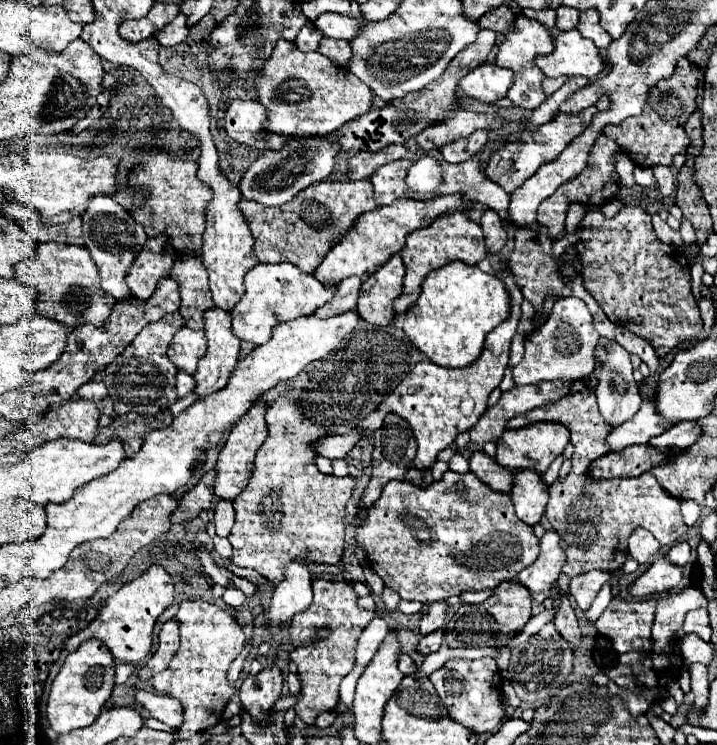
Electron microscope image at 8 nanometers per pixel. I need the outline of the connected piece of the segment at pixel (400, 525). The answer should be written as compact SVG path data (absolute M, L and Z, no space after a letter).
M446 471L442 481L438 483L432 483L428 489L418 489L414 487L412 483L406 483L406 481L390 481L384 491L382 491L382 497L378 499L378 503L368 509L368 515L366 515L366 523L356 523L356 541L362 543L368 551L368 561L372 565L372 569L384 579L386 587L394 589L402 599L406 601L420 601L420 603L432 603L432 601L442 601L442 599L448 599L448 597L454 597L454 595L460 595L464 591L482 591L482 589L494 589L498 587L502 581L510 581L514 579L522 569L526 569L528 565L532 565L538 557L538 551L540 551L540 545L538 545L538 537L534 535L532 527L528 527L526 523L522 523L516 513L514 513L514 505L512 505L512 499L508 495L498 495L496 491L490 491L490 487L486 487L474 473L466 473L466 475L460 475L460 473L452 473L452 471Z

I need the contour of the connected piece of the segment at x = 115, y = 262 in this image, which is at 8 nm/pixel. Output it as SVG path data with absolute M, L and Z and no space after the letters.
M104 195L94 197L90 201L90 207L84 213L82 221L84 221L84 225L82 225L84 241L98 267L102 289L108 295L112 295L116 301L126 301L128 297L132 297L132 291L128 289L124 277L126 277L128 267L138 257L138 253L142 251L142 247L148 239L144 227L140 223L136 223L134 217L126 209L122 209L112 197L104 197Z

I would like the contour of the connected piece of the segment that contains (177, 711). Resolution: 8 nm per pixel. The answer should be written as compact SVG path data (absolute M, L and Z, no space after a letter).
M138 691L136 699L138 699L138 703L144 707L144 711L150 717L162 721L164 725L168 725L172 729L178 729L182 725L184 707L182 707L182 703L176 697L156 695L156 693L148 693L148 691Z

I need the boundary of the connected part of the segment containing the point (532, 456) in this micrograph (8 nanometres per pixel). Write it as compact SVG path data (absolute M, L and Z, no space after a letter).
M534 423L524 429L508 429L504 431L502 439L496 443L496 463L510 469L510 471L522 471L522 469L532 469L536 473L544 473L548 465L564 451L564 447L570 443L568 441L568 429L562 427L560 423Z

